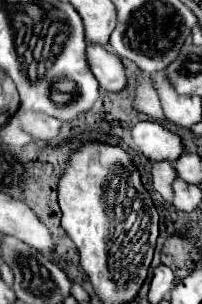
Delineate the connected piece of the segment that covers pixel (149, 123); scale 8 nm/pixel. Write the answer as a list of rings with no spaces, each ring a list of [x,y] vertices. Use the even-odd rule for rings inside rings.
[[[143,120],[133,128],[133,142],[137,150],[153,162],[167,160],[173,164],[183,152],[181,138],[175,132],[167,130],[163,124],[153,120]]]

